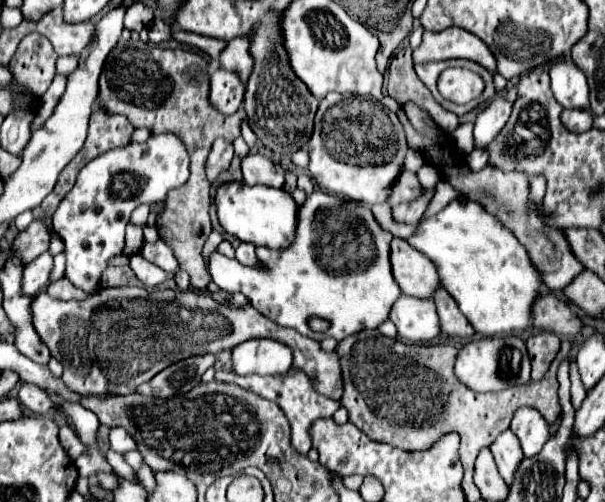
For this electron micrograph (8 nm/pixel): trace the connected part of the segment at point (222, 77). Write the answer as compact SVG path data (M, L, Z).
M216 68L210 74L210 104L222 114L234 114L244 96L244 84L234 76L234 72L226 72L224 68Z

